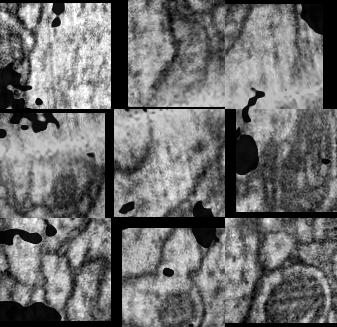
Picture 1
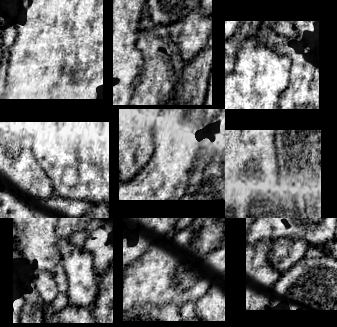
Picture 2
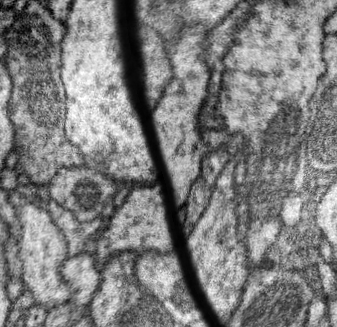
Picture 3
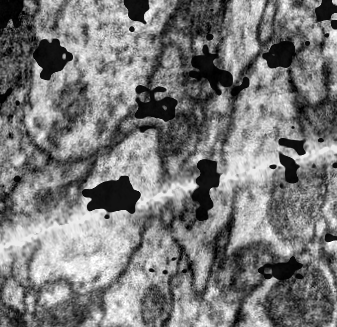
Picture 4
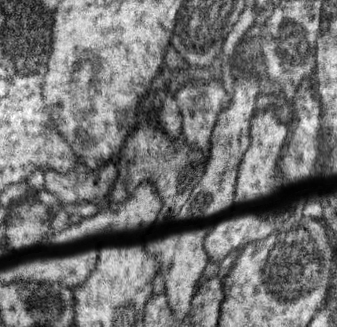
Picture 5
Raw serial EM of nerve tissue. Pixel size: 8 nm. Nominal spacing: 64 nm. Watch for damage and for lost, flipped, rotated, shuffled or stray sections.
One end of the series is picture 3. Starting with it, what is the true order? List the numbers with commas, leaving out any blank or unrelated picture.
3, 1, 2, 4, 5

